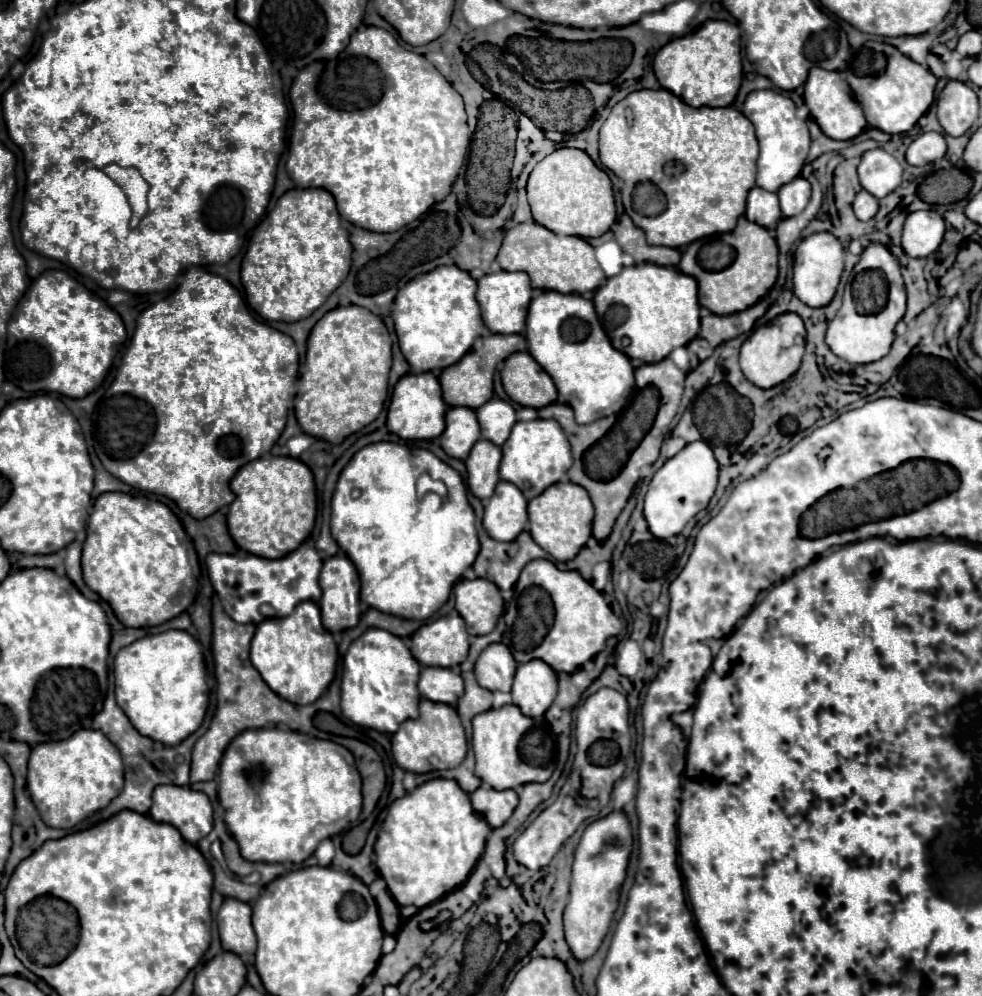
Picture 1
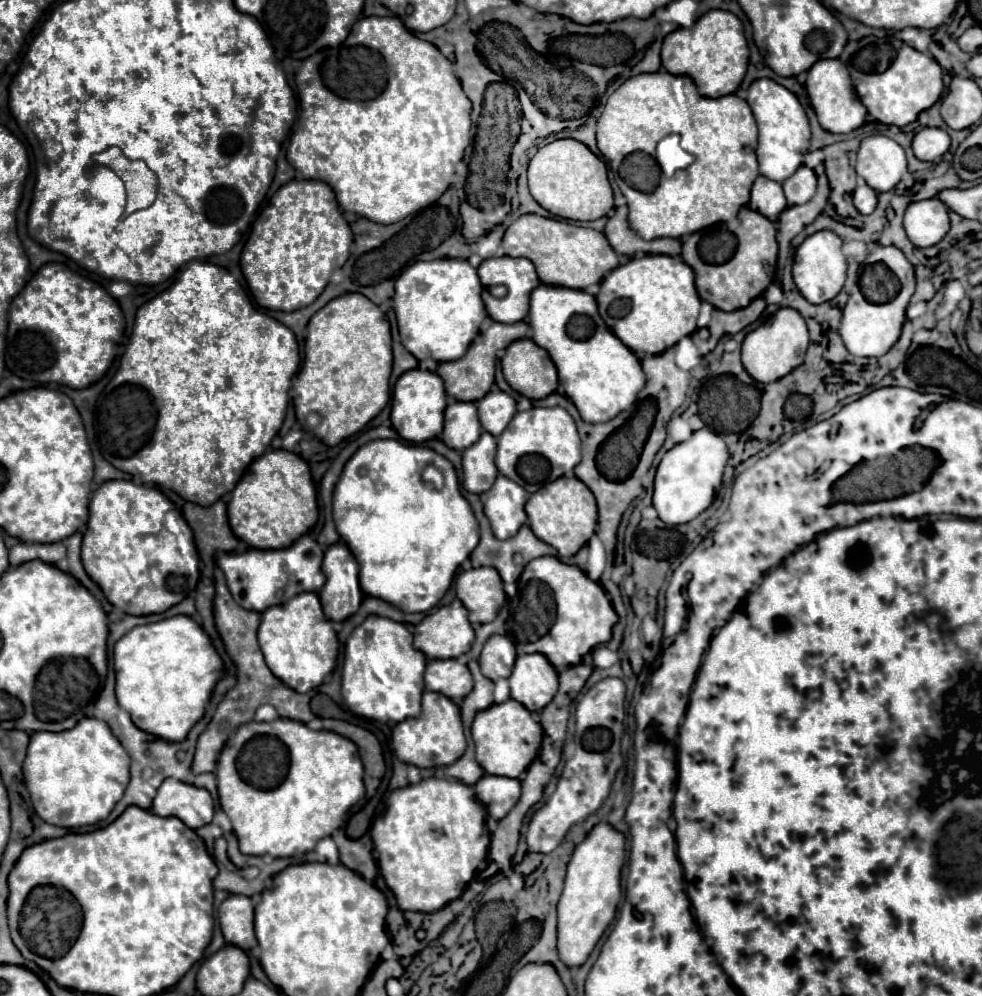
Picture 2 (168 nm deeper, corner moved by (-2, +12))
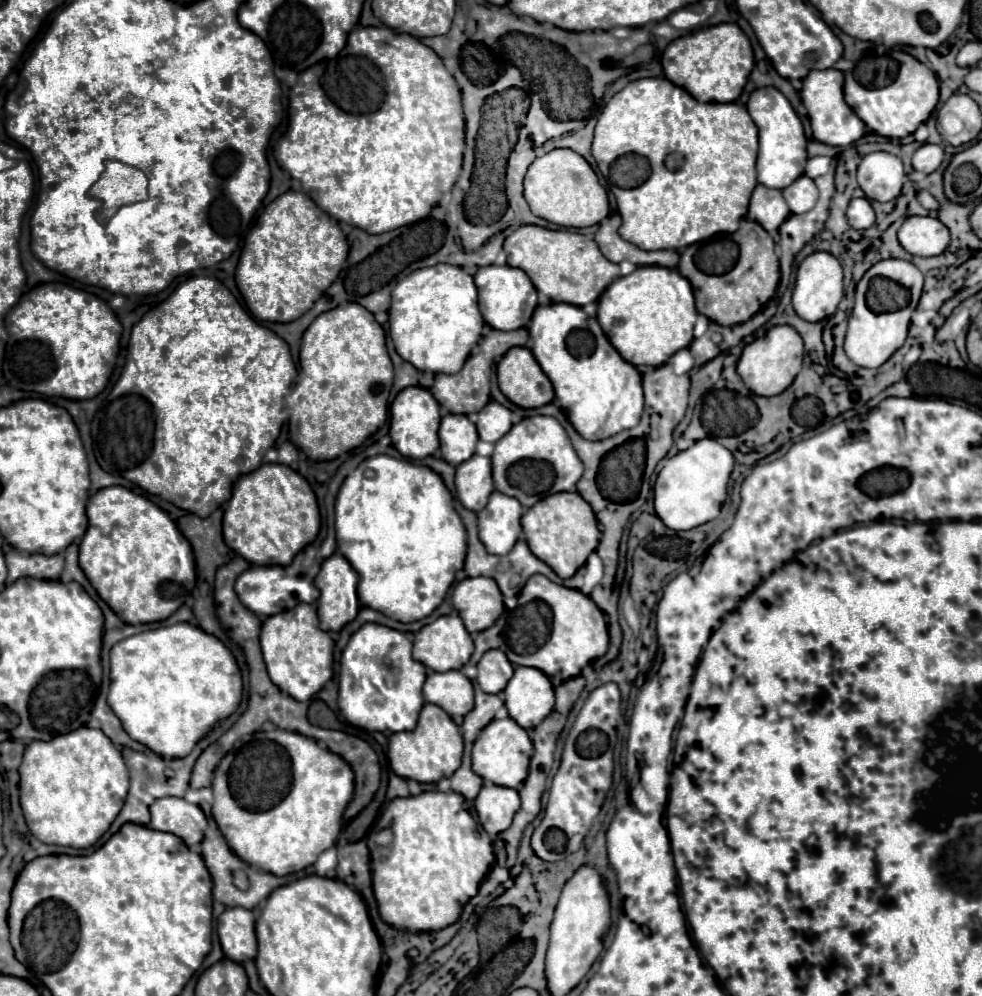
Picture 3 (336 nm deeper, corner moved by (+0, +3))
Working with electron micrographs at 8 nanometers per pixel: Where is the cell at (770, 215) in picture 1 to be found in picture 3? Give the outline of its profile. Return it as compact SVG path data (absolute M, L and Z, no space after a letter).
M756 185L750 199L750 211L748 211L750 221L756 221L766 231L772 231L778 229L789 215L790 210L782 197L782 191Z

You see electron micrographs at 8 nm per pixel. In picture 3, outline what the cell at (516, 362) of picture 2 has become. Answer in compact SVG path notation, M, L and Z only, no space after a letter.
M514 347L502 357L498 363L498 385L512 403L524 409L536 409L554 399L550 379L526 347Z

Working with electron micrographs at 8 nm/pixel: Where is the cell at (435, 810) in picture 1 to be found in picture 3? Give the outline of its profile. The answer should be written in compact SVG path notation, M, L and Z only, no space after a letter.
M426 791L418 797L392 799L374 827L376 829L368 833L368 841L372 847L374 895L382 919L396 929L420 933L438 931L446 925L452 925L458 919L462 907L468 903L468 899L478 893L481 883L491 870L491 865L496 863L493 843L482 825L478 825L474 803L466 801L466 797L454 791Z

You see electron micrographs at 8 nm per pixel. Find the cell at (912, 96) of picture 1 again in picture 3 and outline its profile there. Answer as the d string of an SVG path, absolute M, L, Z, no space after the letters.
M896 51L900 59L900 73L894 83L882 87L882 89L866 89L852 77L850 71L844 73L844 99L854 113L864 121L866 130L878 133L882 137L906 137L922 125L934 107L938 105L938 79L936 75L918 59L904 51Z

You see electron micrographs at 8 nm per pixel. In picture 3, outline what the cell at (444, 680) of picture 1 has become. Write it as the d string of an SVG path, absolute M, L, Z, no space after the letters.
M460 671L430 673L424 683L424 697L428 703L446 709L456 725L460 725L464 715L474 707L472 683Z

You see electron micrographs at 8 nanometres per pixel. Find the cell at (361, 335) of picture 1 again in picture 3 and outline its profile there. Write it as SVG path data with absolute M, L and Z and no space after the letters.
M348 303L318 315L302 337L300 375L298 383L288 393L292 443L298 445L312 461L330 461L340 453L362 445L362 441L376 433L388 417L388 395L392 387L390 369L392 361L386 351L384 329L368 309L358 303Z

